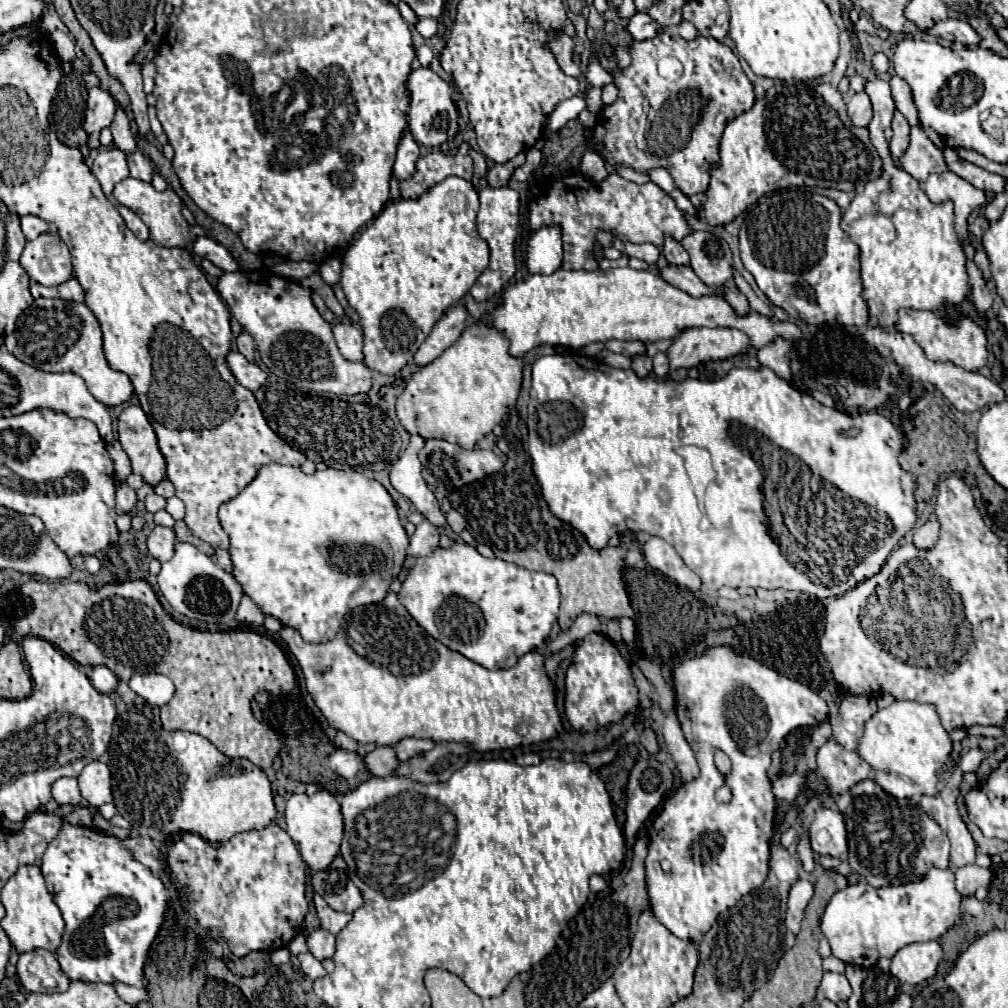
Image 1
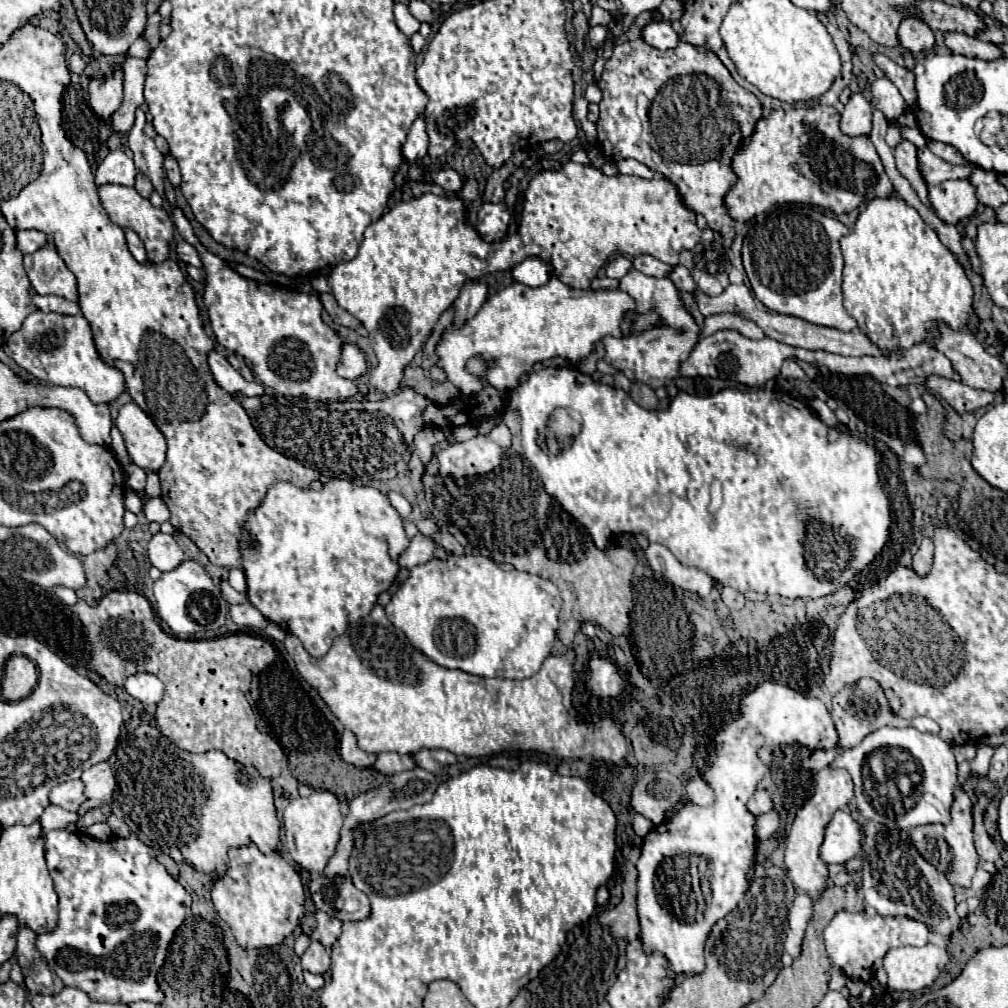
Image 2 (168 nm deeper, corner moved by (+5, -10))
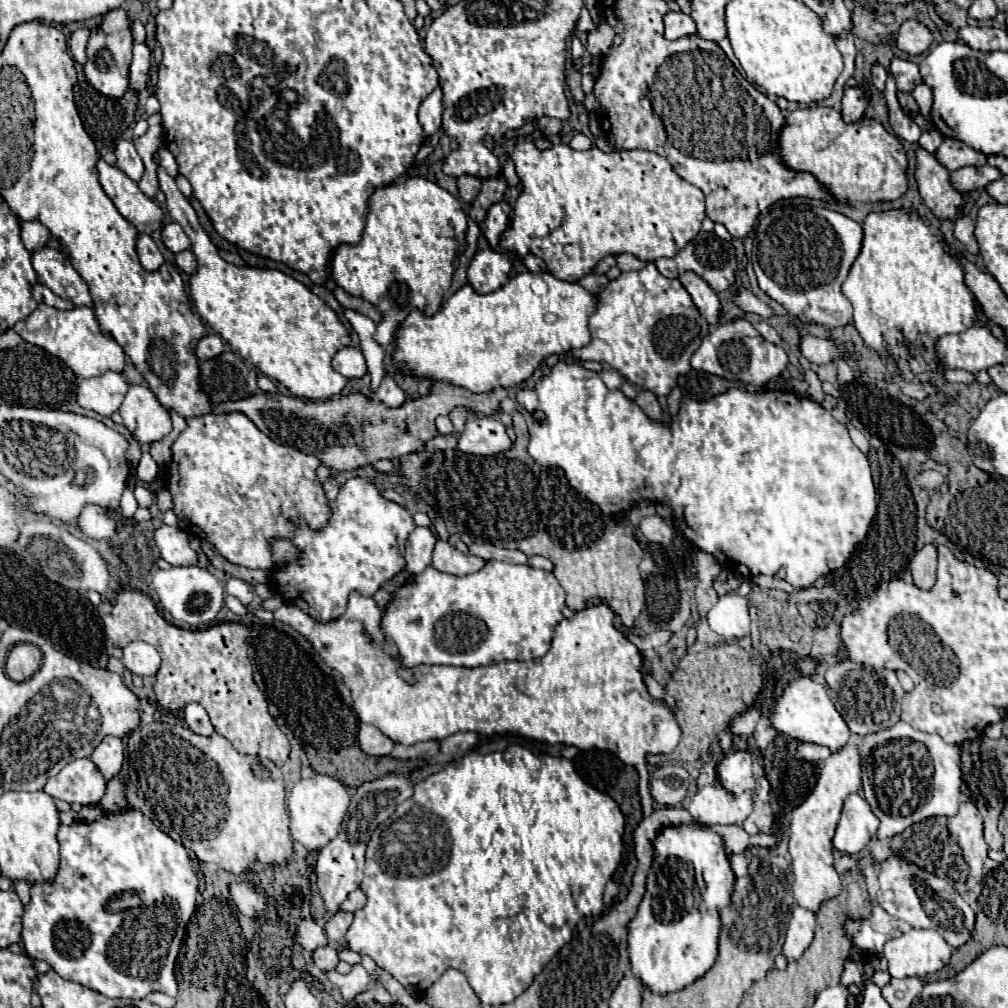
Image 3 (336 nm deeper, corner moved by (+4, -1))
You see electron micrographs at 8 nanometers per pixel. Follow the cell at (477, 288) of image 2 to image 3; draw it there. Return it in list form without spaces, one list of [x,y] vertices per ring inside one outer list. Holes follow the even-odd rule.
[[[478,251],[468,267],[468,283],[476,293],[492,293],[508,281],[510,257],[500,251]]]

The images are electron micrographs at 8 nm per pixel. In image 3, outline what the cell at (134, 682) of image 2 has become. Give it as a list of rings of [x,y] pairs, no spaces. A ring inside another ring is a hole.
[[[134,641],[124,647],[122,651],[122,663],[128,667],[134,675],[140,677],[154,677],[160,669],[160,655],[152,645],[146,645],[142,641]]]

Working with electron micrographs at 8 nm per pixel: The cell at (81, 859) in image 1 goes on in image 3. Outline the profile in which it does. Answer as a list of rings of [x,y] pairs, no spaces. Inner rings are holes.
[[[134,809],[106,813],[94,823],[78,821],[68,827],[60,825],[58,843],[60,869],[56,879],[52,883],[32,885],[32,899],[24,909],[22,943],[26,955],[46,961],[60,977],[82,983],[112,999],[142,999],[152,991],[174,997],[174,963],[184,929],[196,909],[198,895],[198,879],[192,873],[186,849]],[[150,909],[154,909],[154,923],[138,923]]]

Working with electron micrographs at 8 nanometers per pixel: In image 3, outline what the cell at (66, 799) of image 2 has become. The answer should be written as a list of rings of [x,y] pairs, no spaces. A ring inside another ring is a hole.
[[[78,759],[68,763],[44,785],[46,795],[80,805],[96,805],[104,795],[104,789],[106,781],[90,759]]]

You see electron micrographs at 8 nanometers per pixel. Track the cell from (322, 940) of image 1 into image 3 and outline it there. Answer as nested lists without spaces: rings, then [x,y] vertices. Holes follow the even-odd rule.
[[[324,945],[324,947],[318,947],[318,949],[312,953],[312,959],[314,959],[314,963],[316,963],[322,971],[332,971],[332,969],[336,967],[336,963],[338,963],[338,953],[336,953],[332,947]]]

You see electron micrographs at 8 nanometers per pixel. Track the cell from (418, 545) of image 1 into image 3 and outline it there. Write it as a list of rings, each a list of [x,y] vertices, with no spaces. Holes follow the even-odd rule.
[[[416,527],[410,533],[404,549],[408,573],[420,573],[422,569],[426,569],[426,565],[432,563],[434,543],[436,543],[436,535],[430,527]]]

